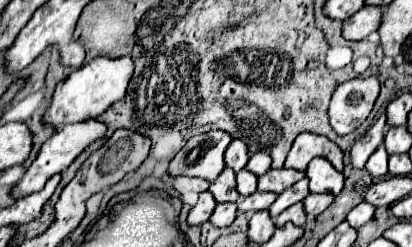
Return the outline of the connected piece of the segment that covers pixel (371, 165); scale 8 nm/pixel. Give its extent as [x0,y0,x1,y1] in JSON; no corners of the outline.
[365,146,389,178]

